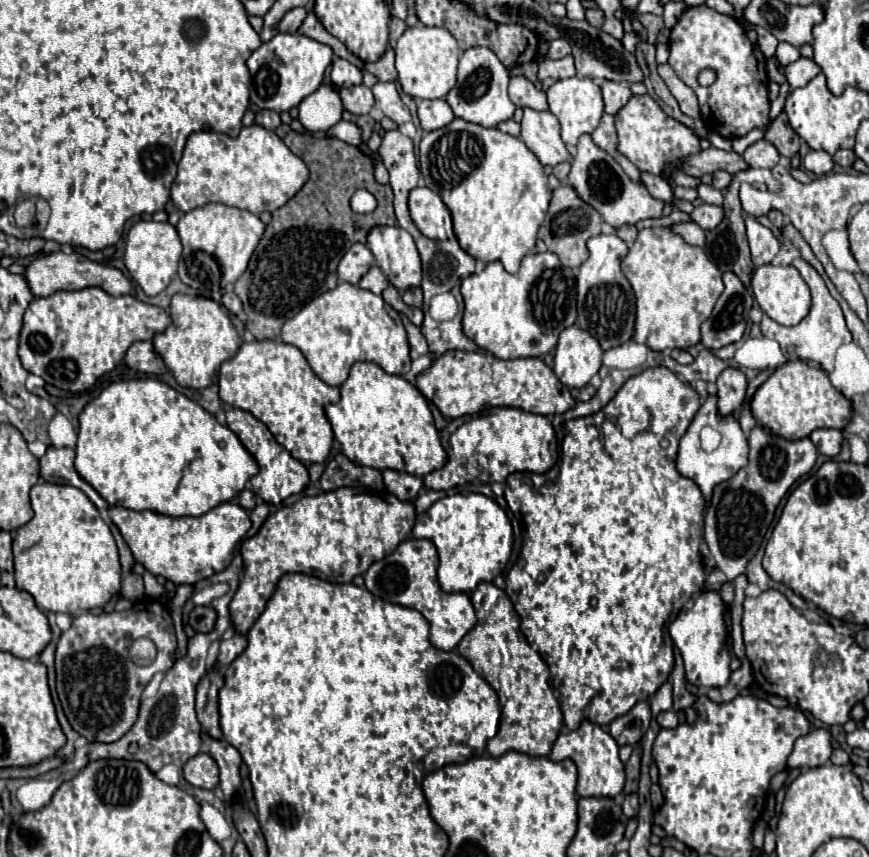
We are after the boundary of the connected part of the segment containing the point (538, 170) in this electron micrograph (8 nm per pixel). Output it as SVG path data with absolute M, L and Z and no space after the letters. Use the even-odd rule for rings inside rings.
M453 119L443 129L425 133L419 143L419 169L425 185L439 193L453 217L453 231L465 253L477 261L491 263L501 261L509 273L519 269L521 259L535 247L537 229L541 227L547 205L551 201L551 189L547 175L539 159L525 147L519 137L501 133L499 129L477 127L477 123L465 123L465 119Z

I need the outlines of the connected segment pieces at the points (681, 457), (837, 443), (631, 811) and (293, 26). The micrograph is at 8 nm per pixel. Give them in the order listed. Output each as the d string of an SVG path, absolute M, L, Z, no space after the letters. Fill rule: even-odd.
M709 393L709 397L703 401L703 405L699 407L695 419L691 421L689 429L685 431L685 435L681 437L681 443L679 443L679 455L677 455L677 469L683 477L689 477L693 479L699 489L703 491L705 499L709 501L711 499L711 493L713 493L713 487L729 477L733 477L741 467L745 467L747 463L747 437L739 425L739 421L729 415L729 417L721 417L719 411L717 411L717 395L715 393ZM703 427L713 427L721 433L721 443L719 447L713 451L713 453L705 453L699 445L699 433Z
M815 429L809 435L809 439L817 447L817 451L827 455L827 457L837 455L841 451L841 443L843 443L841 431L837 431L837 429Z
M633 793L633 795L625 795L625 799L623 799L623 813L625 813L627 817L633 817L633 815L637 815L637 809L639 809L637 793Z
M295 7L295 9L287 11L285 17L279 23L279 31L283 31L283 33L297 33L297 29L303 23L305 15L307 15L307 11L303 7Z

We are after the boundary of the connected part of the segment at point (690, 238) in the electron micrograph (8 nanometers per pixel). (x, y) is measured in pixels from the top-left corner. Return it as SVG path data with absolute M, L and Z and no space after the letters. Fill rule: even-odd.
M689 221L689 223L677 223L677 225L673 225L673 231L679 233L689 245L697 245L697 247L705 245L705 233L703 233L703 229L697 223L693 223L693 221Z

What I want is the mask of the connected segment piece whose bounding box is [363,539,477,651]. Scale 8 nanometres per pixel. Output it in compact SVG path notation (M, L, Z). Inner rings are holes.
M407 539L387 555L385 559L373 563L365 577L365 587L379 599L417 609L431 625L429 641L441 651L453 651L463 635L477 623L471 599L465 593L445 593L437 583L439 555L429 539Z

